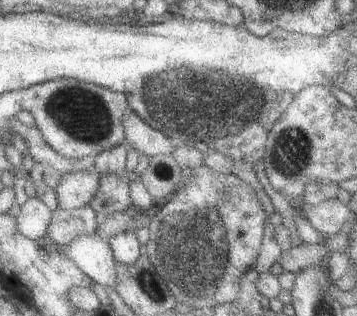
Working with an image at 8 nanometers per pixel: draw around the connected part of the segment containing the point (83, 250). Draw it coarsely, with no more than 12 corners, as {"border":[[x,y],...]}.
{"border":[[82,235],[67,253],[95,283],[115,290],[118,262],[110,242]]}

